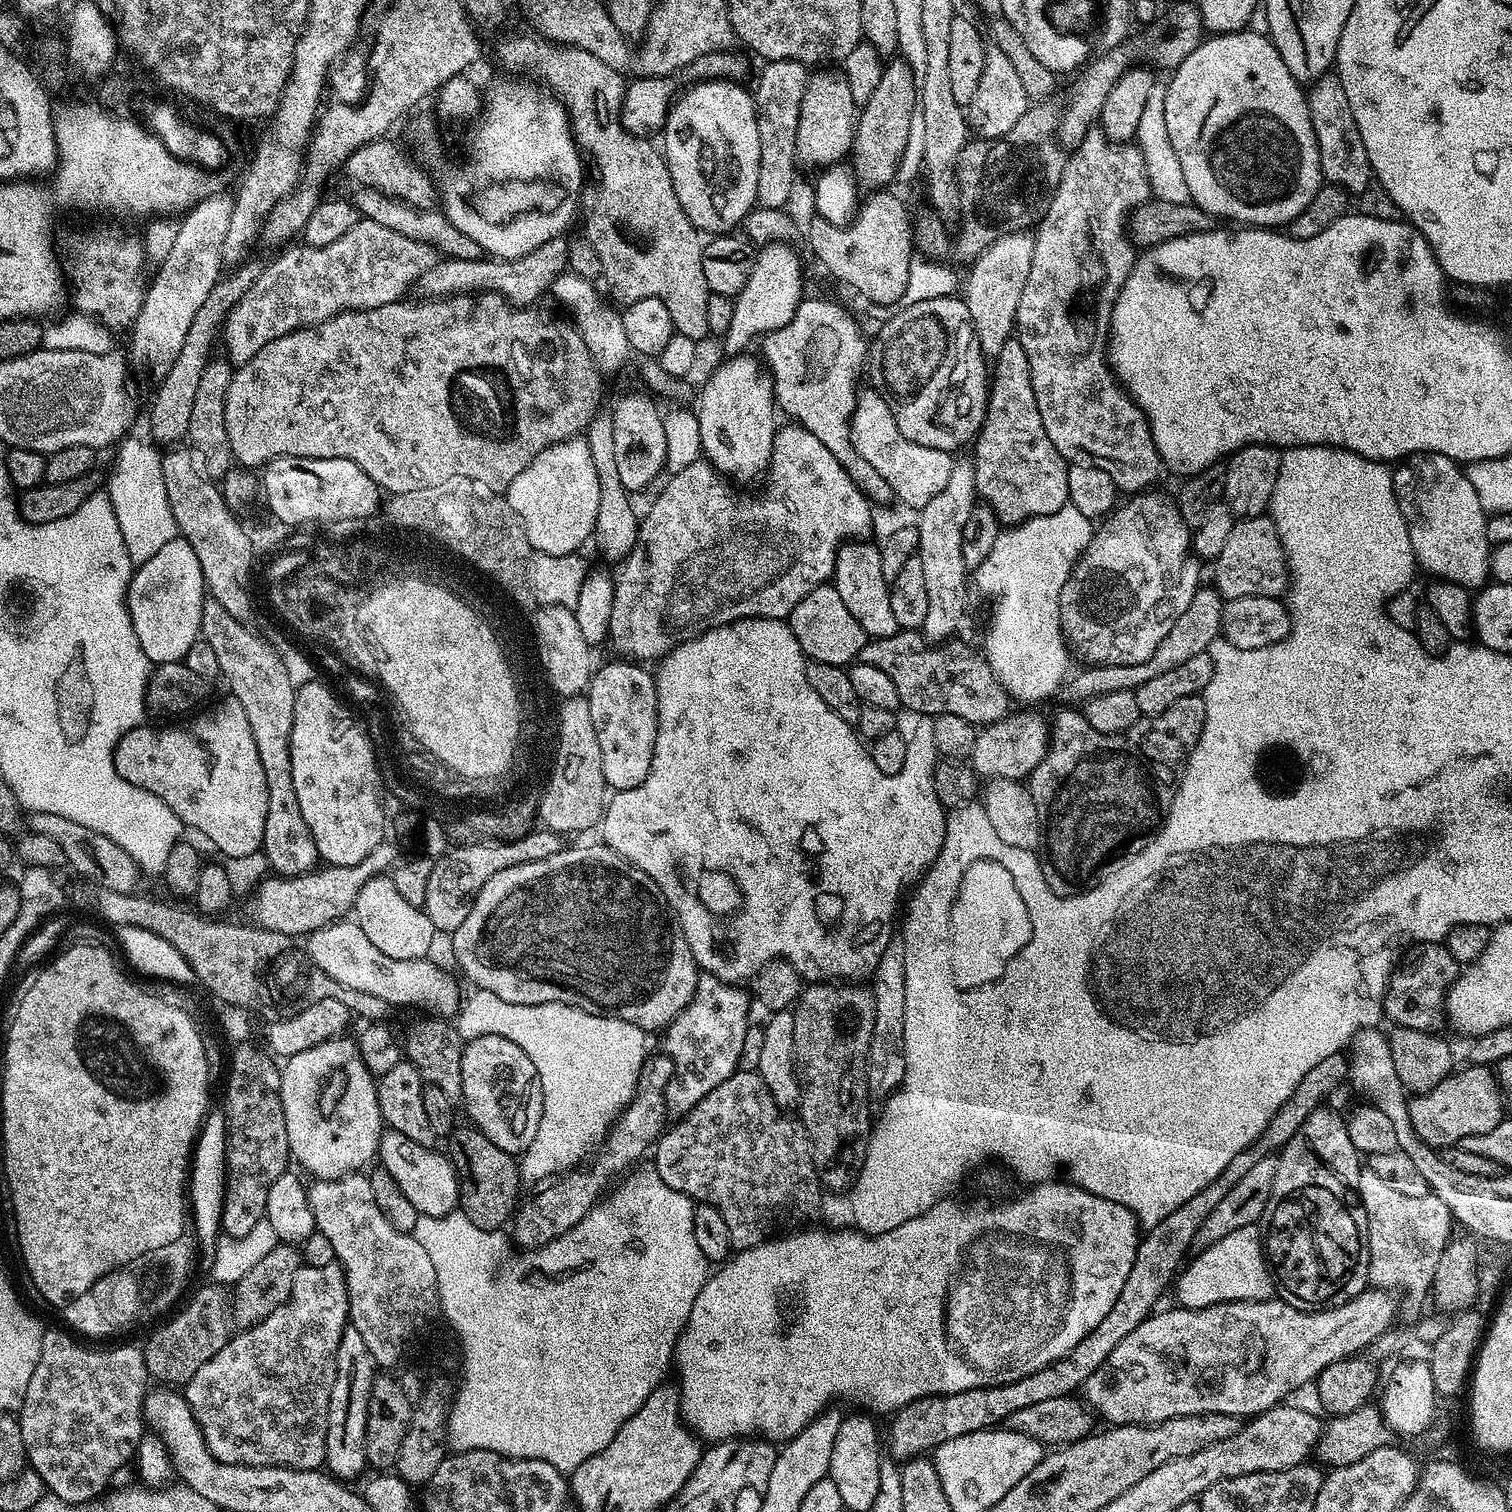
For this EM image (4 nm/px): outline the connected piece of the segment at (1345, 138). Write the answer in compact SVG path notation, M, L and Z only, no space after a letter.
M1335 74L1321 76L1306 92L1310 122L1314 126L1314 138L1318 142L1318 158L1320 159L1320 175L1327 183L1338 186L1349 194L1359 194L1367 190L1373 183L1370 158L1366 154L1366 145L1362 142L1362 134L1358 134L1358 122L1354 122L1354 114L1350 110L1350 101L1346 99L1346 90L1342 90L1340 77Z

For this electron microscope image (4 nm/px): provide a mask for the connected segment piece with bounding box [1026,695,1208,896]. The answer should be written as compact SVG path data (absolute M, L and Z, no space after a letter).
M1203 695L1182 698L1170 706L1168 712L1160 716L1146 716L1140 719L1134 726L1130 726L1127 734L1102 734L1090 726L1090 722L1084 716L1083 711L1074 709L1072 706L1064 706L1060 713L1050 724L1050 743L1048 753L1038 762L1038 766L1032 771L1031 776L1027 777L1026 783L1030 794L1034 798L1034 806L1038 810L1038 818L1042 825L1043 835L1046 837L1046 848L1048 844L1049 852L1042 856L1042 867L1046 882L1051 886L1053 892L1060 896L1077 896L1079 892L1087 892L1092 885L1099 880L1109 876L1116 865L1127 860L1129 856L1138 854L1143 848L1152 841L1153 836L1159 832L1164 825L1164 818L1168 815L1168 808L1172 804L1172 799L1176 793L1176 785L1181 783L1184 765L1188 763L1196 745L1200 743L1200 735L1208 722L1208 702Z

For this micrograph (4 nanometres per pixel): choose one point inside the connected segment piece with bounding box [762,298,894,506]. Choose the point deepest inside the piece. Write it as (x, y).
(814, 361)

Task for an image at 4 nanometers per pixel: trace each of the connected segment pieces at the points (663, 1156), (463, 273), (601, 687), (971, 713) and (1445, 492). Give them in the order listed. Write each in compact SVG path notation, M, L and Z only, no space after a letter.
M738 1070L677 1120L680 1121L673 1128L671 1125L654 1145L654 1167L666 1186L691 1196L693 1201L714 1206L726 1218L733 1249L753 1248L777 1234L815 1221L812 1219L820 1212L822 1185L812 1157L810 1134L801 1120L774 1102L759 1072Z
M557 238L546 242L536 248L530 254L518 260L501 260L499 258L481 258L478 260L449 260L441 259L436 267L428 272L414 285L415 291L421 292L424 298L443 298L445 296L462 296L473 292L493 292L503 296L510 304L515 304L517 308L527 308L537 303L536 299L540 295L547 293L552 284L568 268L568 246L569 241L564 238Z
M616 658L613 664L604 664L595 669L592 679L589 680L586 689L586 699L590 706L590 722L594 722L594 734L598 734L598 750L602 750L602 774L606 778L609 789L616 792L625 792L634 786L638 786L650 774L650 762L654 758L654 738L658 730L658 698L656 697L656 678L651 671L647 672L647 667L641 666L636 662L629 662L624 658Z
M901 630L890 634L886 638L865 639L858 660L861 664L878 666L894 682L898 690L900 708L916 712L917 717L938 717L942 714L958 714L958 718L966 718L966 722L983 726L993 724L996 720L1009 715L1010 697L1006 689L998 682L998 678L992 673L992 668L979 651L976 652L968 644L963 644L960 638L953 639L950 647L952 652L947 652L947 647L937 646L935 643L924 639L916 630Z
M1418 452L1415 456L1407 457L1393 471L1392 485L1402 518L1408 527L1410 546L1416 555L1417 565L1423 571L1425 568L1436 580L1449 580L1469 590L1485 587L1490 580L1490 545L1486 538L1488 516L1478 500L1477 491L1470 484L1467 471L1457 461L1437 452Z

